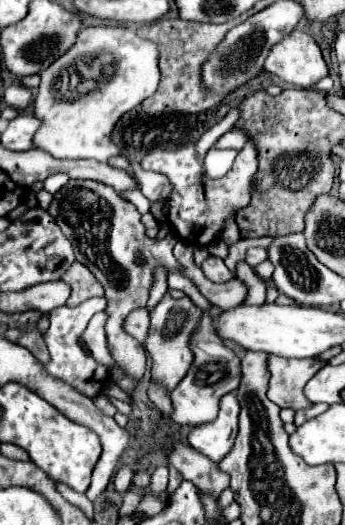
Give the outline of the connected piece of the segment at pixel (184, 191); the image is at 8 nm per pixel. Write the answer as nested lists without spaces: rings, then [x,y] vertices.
[[[247,141],[245,147],[239,151],[231,171],[221,179],[209,179],[205,173],[205,167],[197,155],[195,145],[183,145],[183,147],[171,147],[171,149],[153,149],[149,151],[141,167],[145,171],[155,171],[161,175],[167,175],[169,183],[173,185],[171,195],[167,199],[169,205],[169,223],[175,229],[175,233],[191,241],[195,245],[211,245],[213,241],[221,239],[221,233],[227,225],[227,221],[251,201],[251,181],[257,173],[257,147],[253,141]]]

